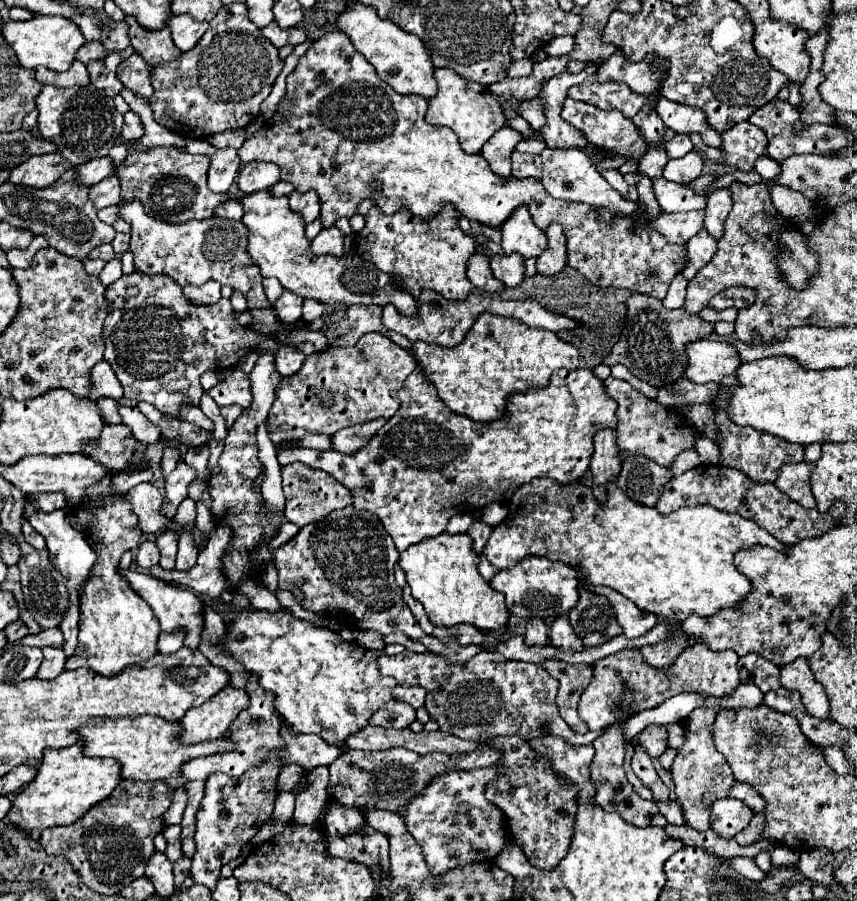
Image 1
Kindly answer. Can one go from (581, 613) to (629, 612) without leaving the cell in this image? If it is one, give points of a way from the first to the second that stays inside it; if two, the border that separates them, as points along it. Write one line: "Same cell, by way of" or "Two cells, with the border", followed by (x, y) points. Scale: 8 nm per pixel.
Two cells, with the border (588, 586), (591, 591), (609, 598), (614, 614), (617, 616), (617, 621), (622, 627), (623, 634)

